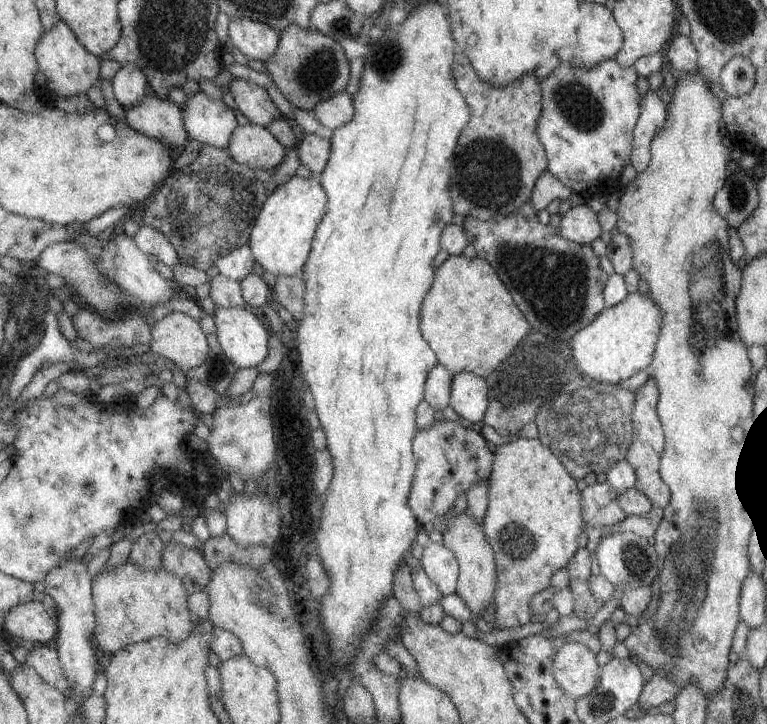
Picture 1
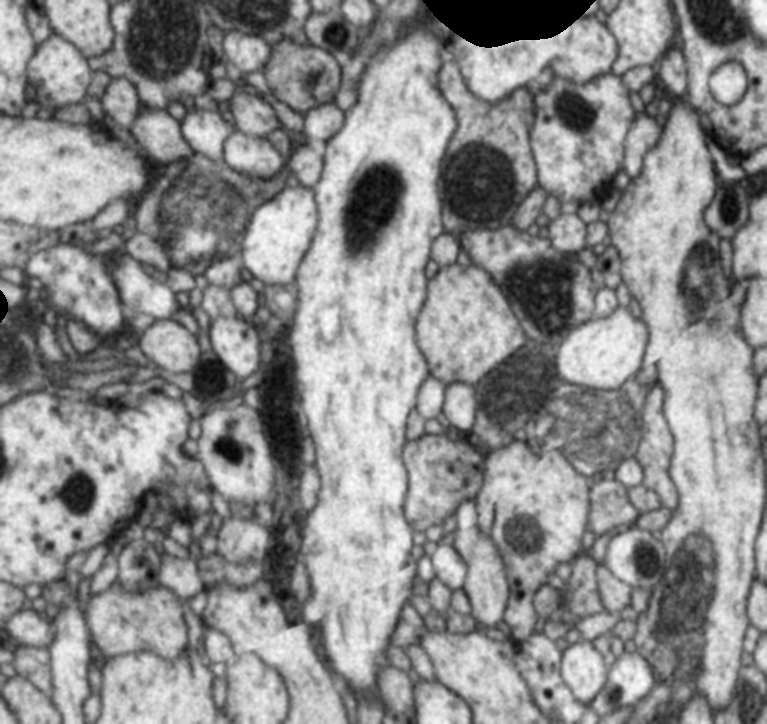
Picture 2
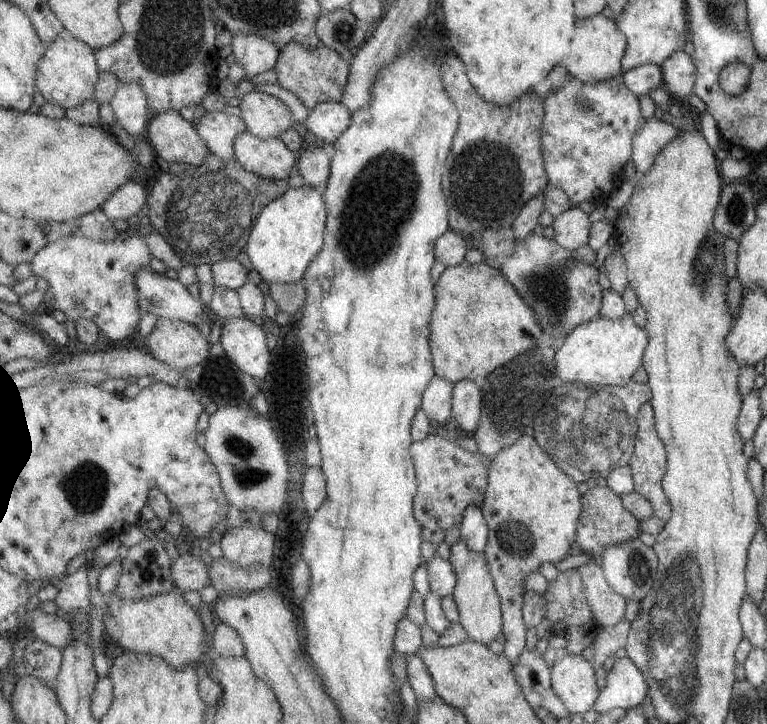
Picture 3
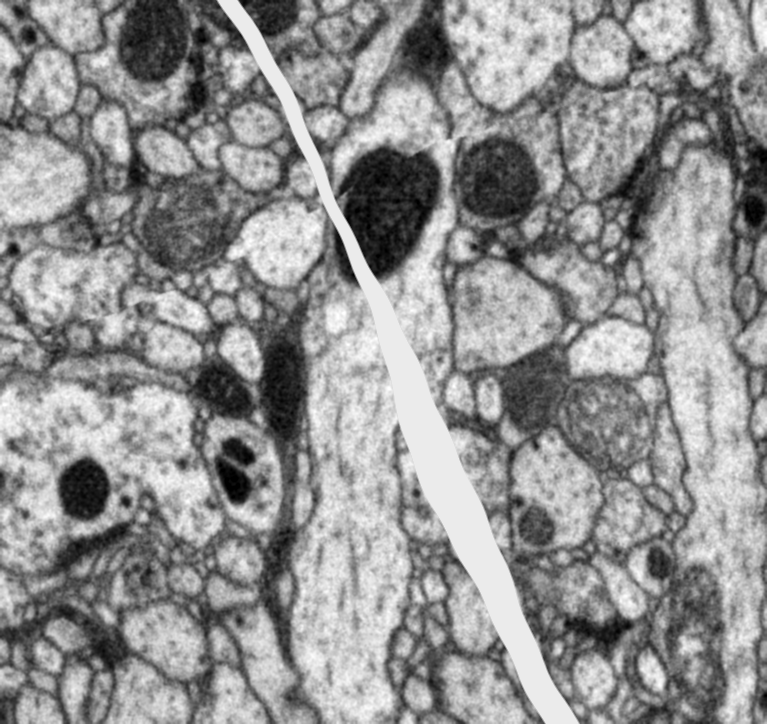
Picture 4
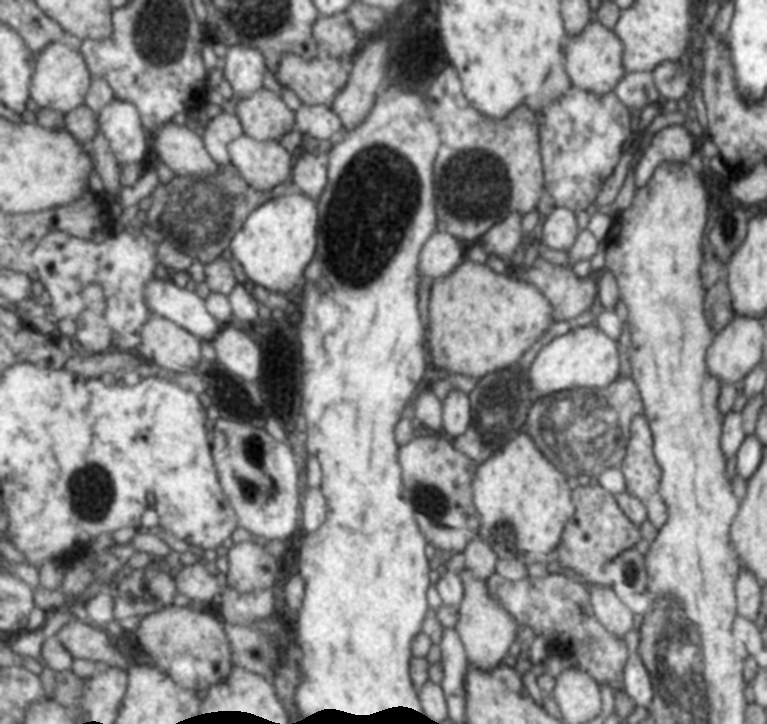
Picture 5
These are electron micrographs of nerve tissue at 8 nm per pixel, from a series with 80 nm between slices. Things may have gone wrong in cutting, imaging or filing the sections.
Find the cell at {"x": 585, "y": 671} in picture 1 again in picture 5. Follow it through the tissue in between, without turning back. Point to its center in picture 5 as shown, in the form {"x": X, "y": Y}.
{"x": 575, "y": 693}

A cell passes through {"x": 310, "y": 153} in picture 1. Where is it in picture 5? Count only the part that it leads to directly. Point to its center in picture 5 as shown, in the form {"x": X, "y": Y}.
{"x": 311, "y": 176}

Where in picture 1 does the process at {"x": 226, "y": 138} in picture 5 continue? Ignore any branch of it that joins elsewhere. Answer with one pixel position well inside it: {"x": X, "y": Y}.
{"x": 210, "y": 121}

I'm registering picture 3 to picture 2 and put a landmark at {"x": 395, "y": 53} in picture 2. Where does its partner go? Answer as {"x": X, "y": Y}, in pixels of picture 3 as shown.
{"x": 403, "y": 47}

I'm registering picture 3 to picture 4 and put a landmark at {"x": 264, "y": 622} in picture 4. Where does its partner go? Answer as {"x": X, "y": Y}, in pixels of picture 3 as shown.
{"x": 274, "y": 617}

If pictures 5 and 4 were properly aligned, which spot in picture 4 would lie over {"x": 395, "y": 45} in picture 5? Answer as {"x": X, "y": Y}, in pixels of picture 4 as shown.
{"x": 399, "y": 49}

